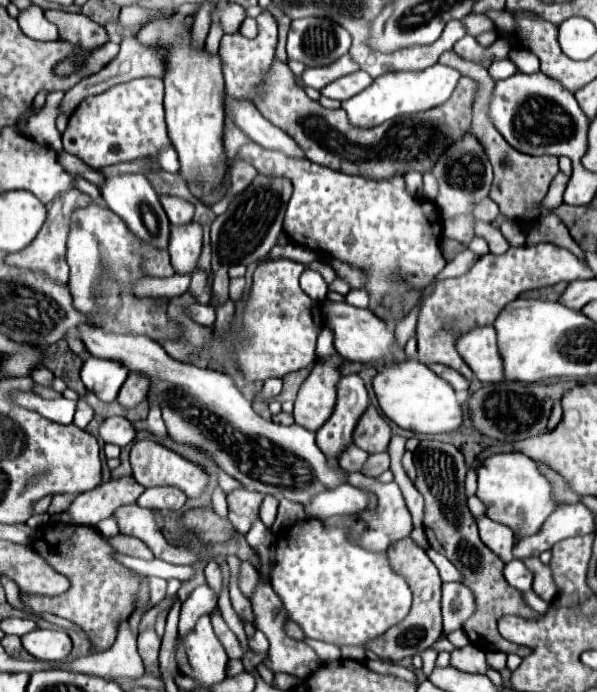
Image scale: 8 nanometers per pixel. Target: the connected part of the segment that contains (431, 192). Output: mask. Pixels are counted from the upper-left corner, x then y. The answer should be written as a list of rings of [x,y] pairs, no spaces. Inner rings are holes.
[[[425,173],[425,175],[423,175],[423,183],[425,183],[423,197],[429,199],[429,201],[435,201],[437,191],[439,191],[439,185],[437,185],[437,179],[433,177],[433,173]]]

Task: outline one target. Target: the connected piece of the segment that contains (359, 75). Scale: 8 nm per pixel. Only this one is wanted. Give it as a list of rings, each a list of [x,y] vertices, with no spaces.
[[[357,71],[351,75],[345,75],[333,83],[329,83],[325,89],[321,89],[321,95],[337,99],[337,101],[345,101],[357,93],[361,93],[363,89],[367,89],[373,83],[373,77],[365,71]]]

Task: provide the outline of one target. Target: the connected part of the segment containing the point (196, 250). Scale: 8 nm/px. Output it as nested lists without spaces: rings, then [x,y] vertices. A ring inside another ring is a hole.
[[[195,221],[187,225],[171,225],[169,255],[177,273],[191,273],[197,267],[201,253],[203,227]]]

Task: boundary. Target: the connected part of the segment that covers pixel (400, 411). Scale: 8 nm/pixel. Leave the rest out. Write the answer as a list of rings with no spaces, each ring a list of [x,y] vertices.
[[[405,359],[405,363],[383,367],[383,371],[373,377],[373,391],[385,417],[401,429],[409,429],[413,433],[449,433],[461,425],[463,413],[453,387],[417,359]]]

